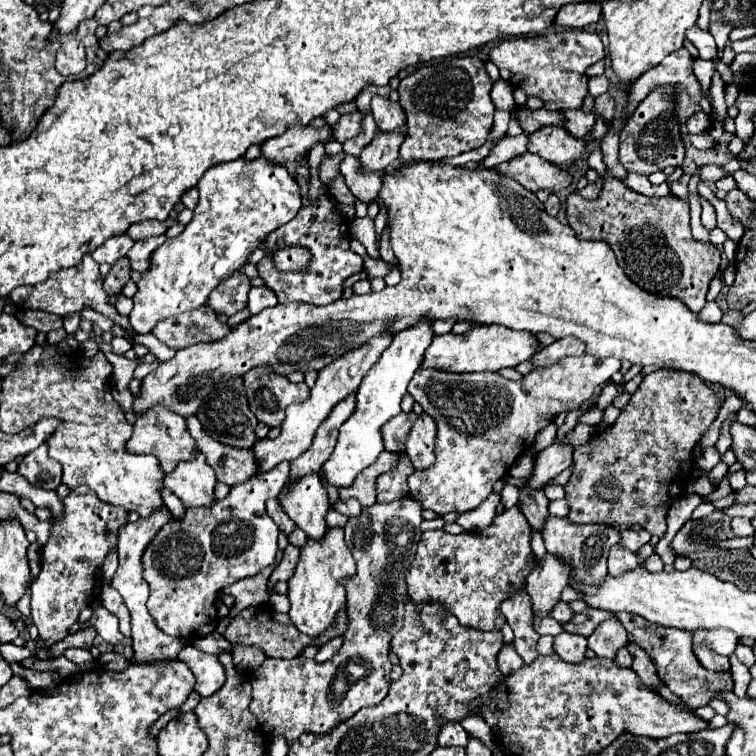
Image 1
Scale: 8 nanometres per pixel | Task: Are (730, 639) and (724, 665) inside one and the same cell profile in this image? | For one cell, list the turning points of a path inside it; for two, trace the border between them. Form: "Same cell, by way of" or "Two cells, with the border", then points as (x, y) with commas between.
Two cells, with the border (693, 647), (705, 645), (712, 649), (712, 651), (718, 653), (719, 655), (723, 655), (723, 657), (729, 657)

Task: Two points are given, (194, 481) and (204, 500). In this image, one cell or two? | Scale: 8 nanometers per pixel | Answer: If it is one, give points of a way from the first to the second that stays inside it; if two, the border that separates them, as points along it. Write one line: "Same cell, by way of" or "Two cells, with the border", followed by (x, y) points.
Same cell, by way of (197, 490)

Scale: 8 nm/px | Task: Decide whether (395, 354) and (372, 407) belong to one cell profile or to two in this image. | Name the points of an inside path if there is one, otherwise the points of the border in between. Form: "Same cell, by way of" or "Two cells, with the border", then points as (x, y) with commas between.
Same cell, by way of (386, 381)

